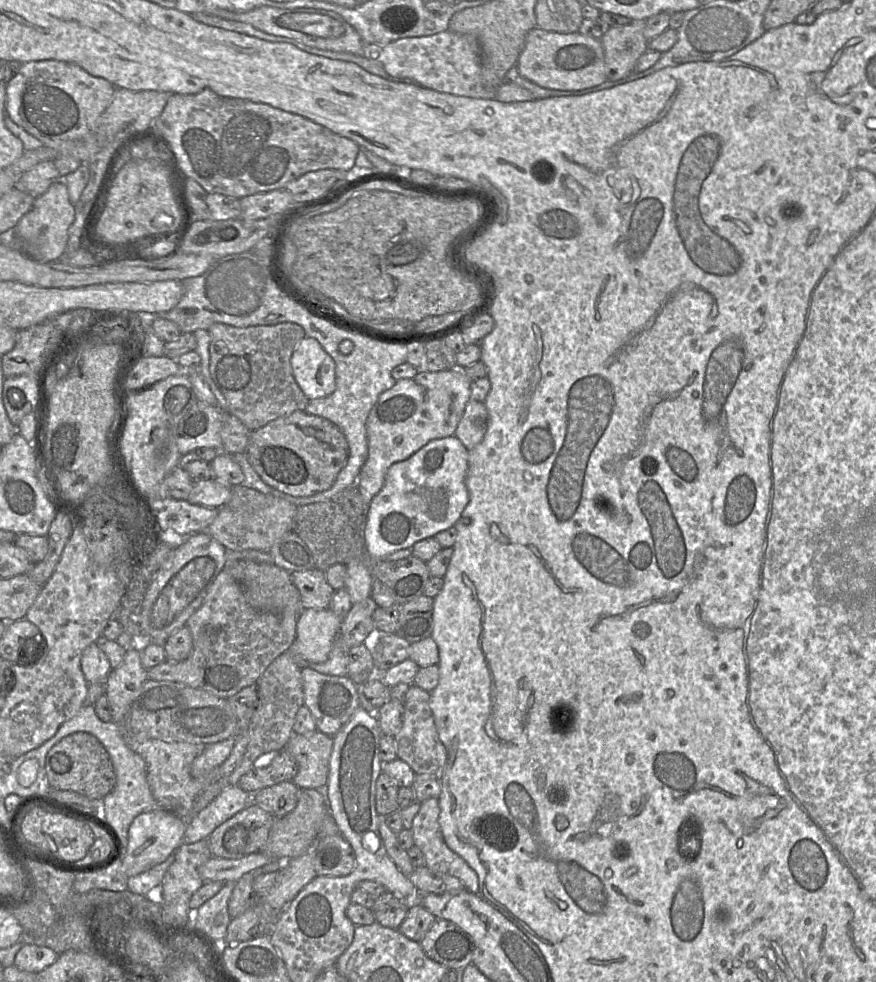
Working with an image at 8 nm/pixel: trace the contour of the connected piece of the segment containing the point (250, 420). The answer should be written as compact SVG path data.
M215 323L212 324L208 328L208 332L210 335L210 374L211 377L216 384L216 386L219 388L219 390L224 395L227 404L228 404L228 411L230 414L237 417L250 431L254 431L256 429L259 429L266 425L268 422L273 421L281 416L289 415L292 412L296 410L305 410L309 399L305 396L305 394L302 392L300 387L298 386L297 382L294 379L292 368L291 368L291 356L300 342L306 335L303 330L303 328L295 323L278 323L275 325L259 325L259 326L250 326L245 328L235 327L223 323Z

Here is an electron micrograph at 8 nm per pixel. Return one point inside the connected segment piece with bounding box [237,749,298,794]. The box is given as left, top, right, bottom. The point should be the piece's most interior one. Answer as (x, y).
(275, 767)

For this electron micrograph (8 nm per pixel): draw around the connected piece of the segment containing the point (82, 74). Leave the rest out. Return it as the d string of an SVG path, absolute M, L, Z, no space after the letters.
M42 60L23 63L6 84L6 114L43 145L57 147L67 140L79 140L93 130L110 104L116 87L104 78L89 74L77 64Z

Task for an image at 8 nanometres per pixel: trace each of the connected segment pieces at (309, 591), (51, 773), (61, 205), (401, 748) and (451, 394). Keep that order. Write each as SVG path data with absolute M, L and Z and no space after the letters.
M313 568L293 571L291 579L300 593L302 609L327 609L335 590L326 580L324 571Z
M87 732L62 738L45 758L46 787L78 792L93 801L102 799L114 788L116 775L110 757L99 740Z
M63 178L50 185L35 199L31 209L22 216L15 226L17 235L24 242L24 253L37 262L54 262L59 260L66 249L69 228L72 225L76 207L69 199L67 186Z
M411 684L404 702L402 726L393 736L397 758L407 763L413 772L434 776L440 780L446 761L446 750L442 744L430 708L430 692Z
M418 369L414 377L396 380L392 388L379 396L366 420L368 457L356 481L365 502L371 502L372 498L381 490L387 470L393 463L406 460L433 439L455 435L470 398L471 383L460 369L442 371Z

